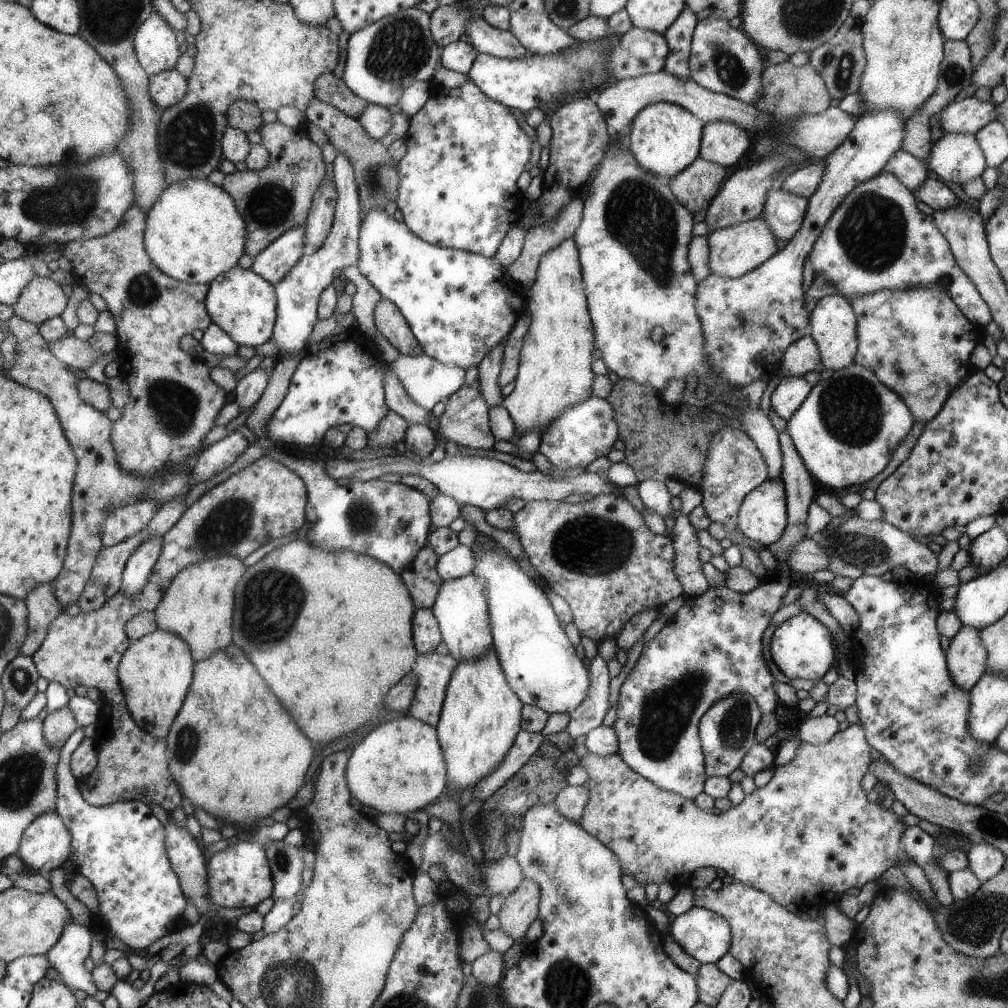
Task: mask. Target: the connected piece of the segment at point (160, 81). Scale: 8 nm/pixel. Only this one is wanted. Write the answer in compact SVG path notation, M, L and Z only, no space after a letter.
M169 69L149 76L150 99L162 110L179 102L186 91L186 78Z

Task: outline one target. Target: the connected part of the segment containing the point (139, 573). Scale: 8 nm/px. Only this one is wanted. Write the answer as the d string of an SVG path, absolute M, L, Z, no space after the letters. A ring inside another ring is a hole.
M149 535L136 549L133 549L127 557L127 566L124 570L124 579L120 591L127 596L136 595L145 584L153 564L158 559L162 537Z

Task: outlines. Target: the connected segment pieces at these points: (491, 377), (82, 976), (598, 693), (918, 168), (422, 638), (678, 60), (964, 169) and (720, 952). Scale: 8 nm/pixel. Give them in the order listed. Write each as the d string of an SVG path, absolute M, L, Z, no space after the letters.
M505 340L501 344L495 345L476 366L480 393L488 407L500 405L503 398L497 379L500 373L502 354L505 352L504 342Z
M71 919L66 924L58 943L48 952L52 968L59 972L62 981L71 990L82 990L91 996L99 989L92 972L85 968L85 960L91 954L92 925L83 925Z
M597 653L590 662L590 695L573 711L564 728L572 739L587 734L592 728L601 725L603 715L609 709L609 674L606 660Z
M897 149L893 156L890 156L881 172L893 174L899 182L906 185L913 192L920 187L923 179L927 178L924 164L903 149Z
M423 607L415 611L415 648L420 655L435 653L437 644L442 641L441 629L433 608Z
M685 6L678 18L662 34L666 37L666 43L669 45L669 52L662 70L677 77L680 81L690 79L688 54L692 32L697 21L695 13Z
M945 133L931 146L925 164L935 178L957 189L961 183L980 176L985 168L985 156L974 134Z
M693 905L669 919L667 933L700 963L714 963L729 951L732 934L722 916Z

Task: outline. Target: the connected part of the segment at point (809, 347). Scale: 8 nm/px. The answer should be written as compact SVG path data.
M808 333L786 348L778 373L787 377L801 377L805 372L813 371L819 362L817 345Z

